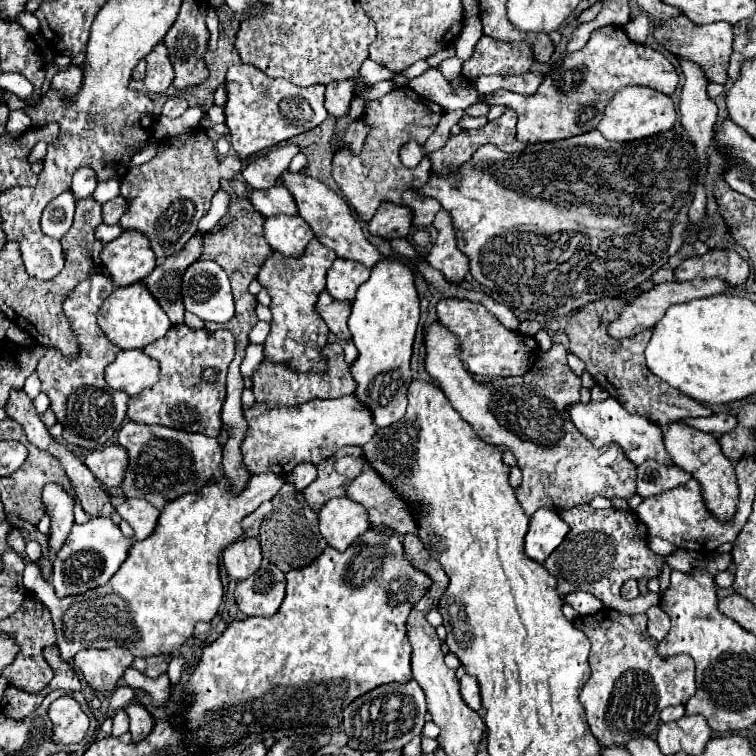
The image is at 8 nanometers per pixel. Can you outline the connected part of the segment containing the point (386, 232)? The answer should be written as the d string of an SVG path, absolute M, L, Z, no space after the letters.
M382 203L376 215L370 221L370 233L380 235L384 239L408 237L412 229L412 211L408 207L400 207L394 203Z

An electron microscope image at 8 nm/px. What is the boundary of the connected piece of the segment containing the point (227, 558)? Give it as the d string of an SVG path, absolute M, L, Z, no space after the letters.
M246 537L246 539L238 539L236 543L228 545L222 553L222 561L224 561L228 575L234 581L250 577L260 567L260 561L262 561L258 539Z

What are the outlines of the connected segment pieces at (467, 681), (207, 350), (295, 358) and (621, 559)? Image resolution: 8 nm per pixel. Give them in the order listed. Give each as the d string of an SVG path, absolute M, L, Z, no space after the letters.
M462 675L460 679L460 693L462 693L462 699L478 713L484 711L482 703L480 703L480 689L478 689L478 683L476 679L472 679L472 675Z
M172 325L162 339L144 347L144 353L160 361L162 375L154 387L130 397L128 419L218 437L222 431L220 413L226 399L226 373L234 359L232 333L224 333L222 329L210 333L206 329L190 329L188 325Z
M318 239L306 247L300 259L272 253L260 267L258 281L268 289L272 297L272 329L264 341L264 359L272 363L284 363L296 373L322 373L328 371L328 361L322 357L322 349L328 345L328 325L316 313L316 299L326 289L326 273L332 267L336 253L326 249Z
M576 505L562 511L560 517L572 527L560 547L544 561L550 575L556 577L558 595L568 595L576 591L586 591L598 597L604 607L616 609L625 615L645 613L651 606L660 603L658 593L640 594L636 599L625 600L620 597L620 589L628 579L658 577L666 557L654 555L648 547L648 533L644 523L630 511L618 509L592 509L586 505Z

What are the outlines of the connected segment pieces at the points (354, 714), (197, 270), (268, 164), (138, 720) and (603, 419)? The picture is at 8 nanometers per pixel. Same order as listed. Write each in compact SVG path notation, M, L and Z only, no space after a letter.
M414 679L408 683L388 683L380 685L360 699L354 699L344 709L344 733L348 735L348 747L356 751L390 751L402 749L408 741L422 735L424 729L424 713L426 713L426 695Z
M198 259L182 277L182 299L186 311L204 321L228 323L234 317L234 297L226 271L214 263Z
M290 143L290 145L282 145L278 149L272 149L264 155L258 155L258 157L250 159L248 167L242 171L242 177L254 189L274 187L278 183L280 175L288 169L292 157L298 153L300 153L300 147Z
M130 703L126 707L126 713L130 715L130 733L134 743L142 741L154 727L154 717L142 703Z
M608 397L606 401L590 401L590 403L568 405L568 415L572 417L572 423L580 429L580 433L594 447L602 447L602 445L608 445L608 443L618 443L624 449L626 457L636 465L640 465L648 459L656 459L664 465L672 465L672 459L670 459L670 455L664 447L664 441L662 441L662 429L642 415L628 413L622 407L622 403L614 397Z

